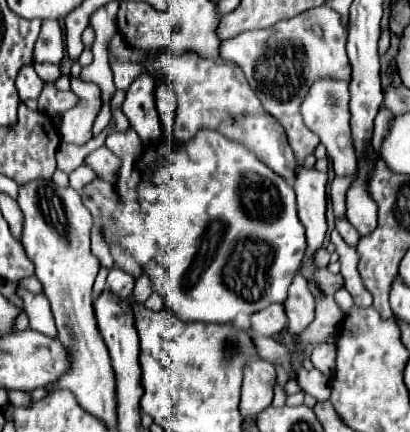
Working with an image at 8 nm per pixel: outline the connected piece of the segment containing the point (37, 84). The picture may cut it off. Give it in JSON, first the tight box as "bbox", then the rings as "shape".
{"bbox":[16,65,44,101],"shape":[[[28,65],[28,67],[24,67],[18,73],[16,87],[18,87],[18,93],[20,93],[20,99],[22,101],[26,101],[26,99],[38,99],[40,97],[40,91],[44,87],[44,81],[36,75],[34,67]]]}

